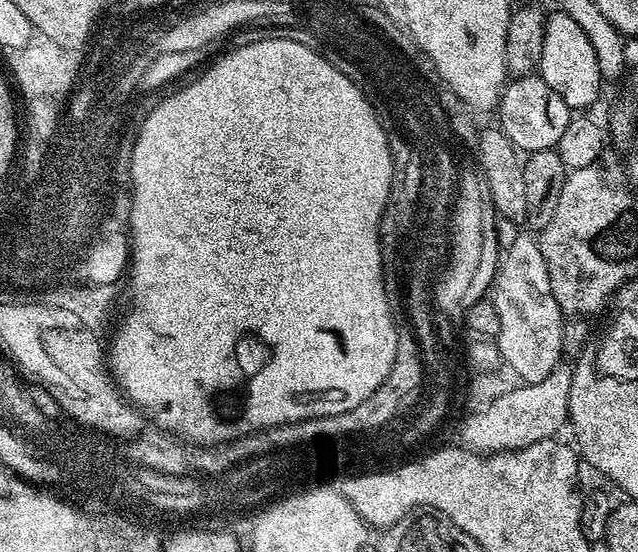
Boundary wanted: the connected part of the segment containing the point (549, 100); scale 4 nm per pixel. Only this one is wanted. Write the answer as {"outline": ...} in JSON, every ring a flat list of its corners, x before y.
{"outline":[[538,74,512,79,504,87,497,103,497,120,501,131,518,151,525,154,555,148,571,119,573,110,568,104,561,102,561,94,551,89]]}

